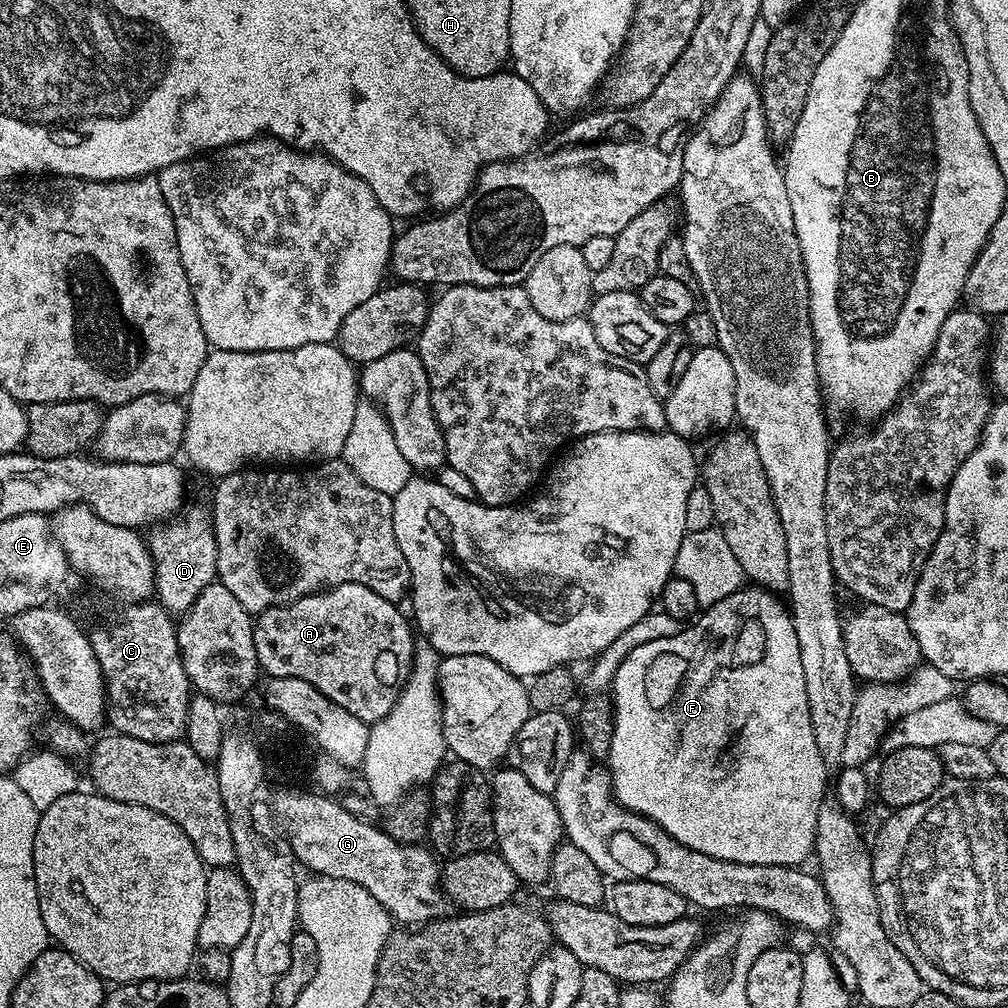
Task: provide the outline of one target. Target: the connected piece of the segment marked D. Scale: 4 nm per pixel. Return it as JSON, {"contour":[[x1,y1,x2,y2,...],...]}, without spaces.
{"contour":[[190,508,171,520,155,525,146,536,154,565,155,599,176,618,190,611,202,590,217,579,216,533,212,530,209,509]]}

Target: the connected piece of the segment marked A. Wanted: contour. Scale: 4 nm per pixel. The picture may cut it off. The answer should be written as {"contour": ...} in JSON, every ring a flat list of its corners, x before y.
{"contour":[[343,584,315,592,313,596,301,596,293,604,268,608,255,617,252,626,261,669,269,672,267,675,272,678,302,678,302,682,310,682,310,686,322,690,330,702,342,706,342,710,350,710,350,714,363,724,377,724,394,710,394,702,398,702,398,694,404,689,414,651,409,617,404,617,396,608,399,607,393,601,382,598,382,594,374,594,374,590,361,584]]}

